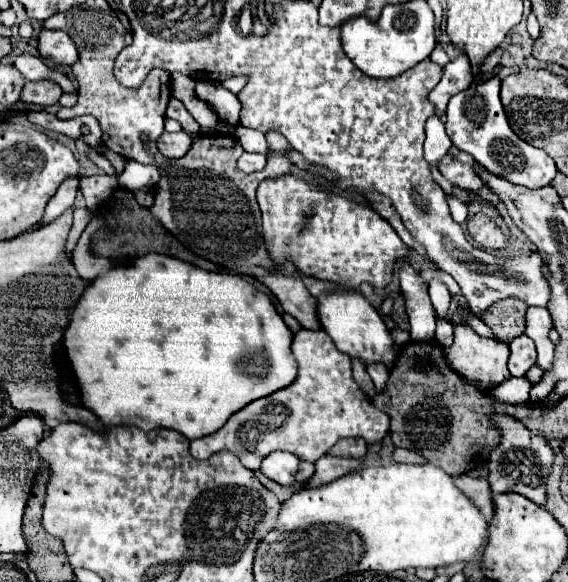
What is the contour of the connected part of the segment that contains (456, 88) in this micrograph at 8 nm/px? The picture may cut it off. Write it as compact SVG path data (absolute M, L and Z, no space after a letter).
M460 54L456 60L448 62L444 66L444 72L442 72L442 80L438 82L438 86L428 94L430 102L436 106L438 112L444 112L446 110L446 104L448 100L466 90L470 84L472 84L472 68L470 68L470 62L464 54Z

